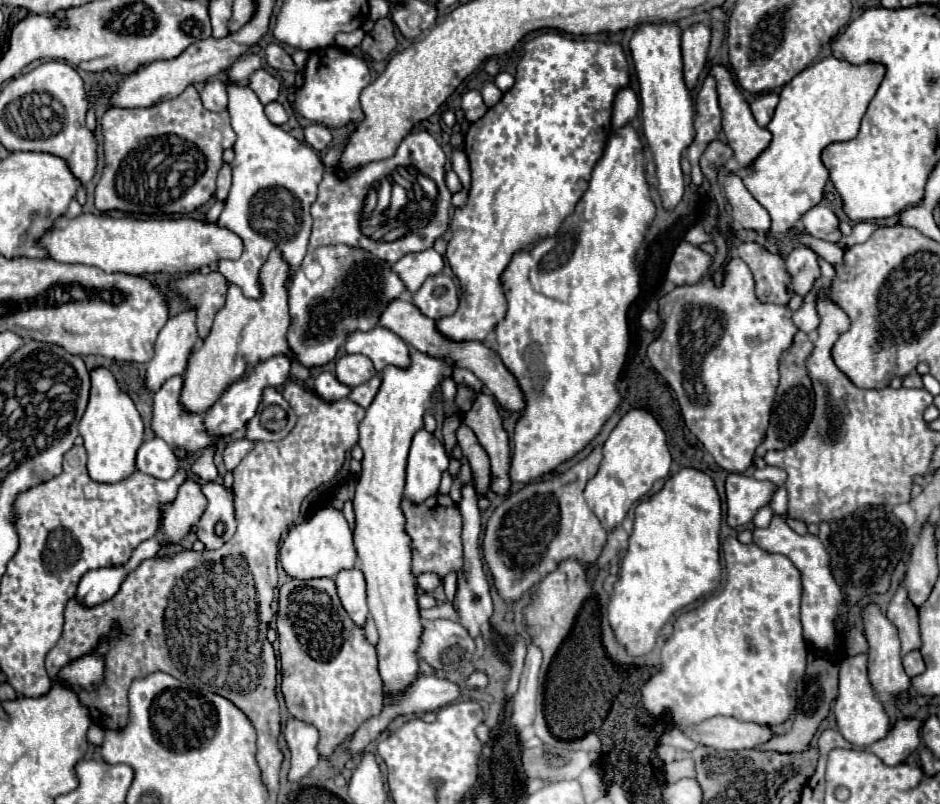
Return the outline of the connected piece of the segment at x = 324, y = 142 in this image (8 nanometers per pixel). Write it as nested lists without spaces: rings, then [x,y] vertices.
[[[313,123],[305,127],[305,143],[309,143],[317,151],[325,151],[331,145],[331,133],[327,127]]]

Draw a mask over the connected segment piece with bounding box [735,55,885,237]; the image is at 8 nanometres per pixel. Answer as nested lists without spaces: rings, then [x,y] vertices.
[[[829,55],[829,57],[813,63],[805,71],[801,71],[797,77],[793,77],[781,89],[779,105],[775,109],[775,115],[773,115],[769,127],[767,127],[773,135],[771,145],[755,159],[751,169],[735,171],[745,181],[747,189],[753,193],[753,197],[769,211],[769,215],[771,215],[771,235],[773,237],[785,235],[791,227],[795,227],[795,223],[801,219],[801,215],[805,215],[805,211],[809,211],[811,207],[821,203],[823,187],[829,179],[829,171],[821,163],[821,151],[829,143],[851,141],[857,135],[859,123],[865,115],[865,109],[867,109],[869,101],[873,99],[883,75],[885,75],[885,65],[883,63],[867,61],[867,63],[861,63],[861,65],[853,65],[849,61],[843,61],[843,59],[837,59],[837,57]]]

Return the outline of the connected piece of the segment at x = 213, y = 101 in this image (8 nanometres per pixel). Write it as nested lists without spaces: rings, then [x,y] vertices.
[[[207,81],[201,91],[201,99],[205,109],[209,111],[225,111],[227,109],[227,89],[221,81]]]

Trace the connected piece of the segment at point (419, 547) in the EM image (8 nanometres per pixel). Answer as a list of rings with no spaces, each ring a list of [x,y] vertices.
[[[439,495],[435,499],[431,499],[433,503],[421,503],[421,505],[413,505],[407,499],[401,501],[401,511],[405,515],[405,531],[411,537],[411,571],[413,575],[421,575],[421,573],[437,573],[439,577],[445,577],[449,571],[461,571],[463,567],[463,541],[461,541],[461,513],[459,507],[451,501],[449,495]]]

